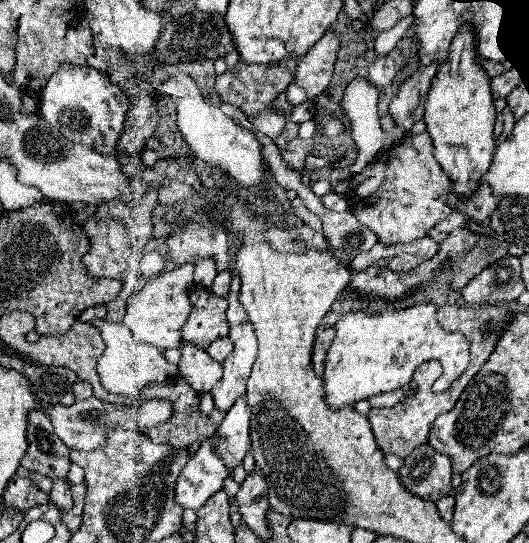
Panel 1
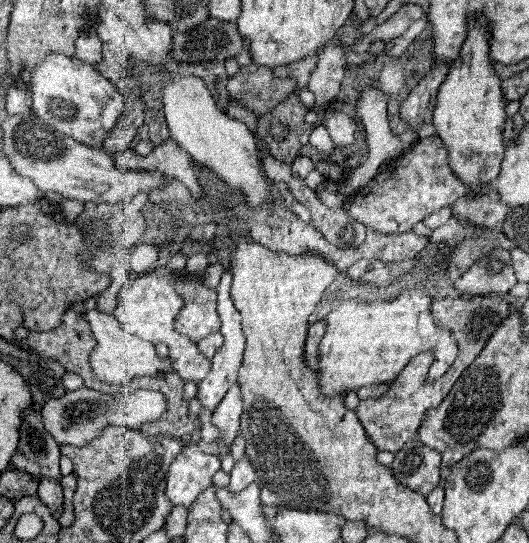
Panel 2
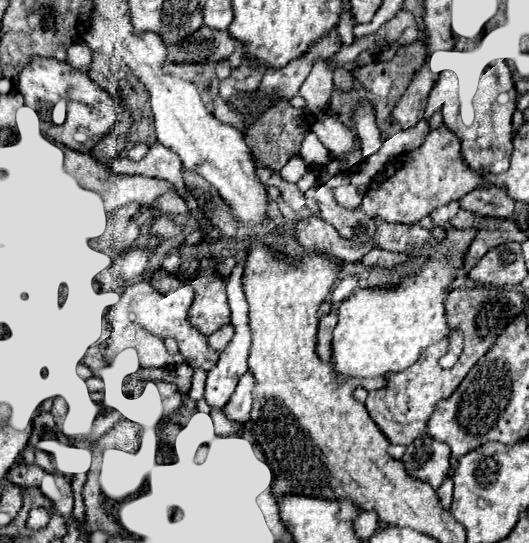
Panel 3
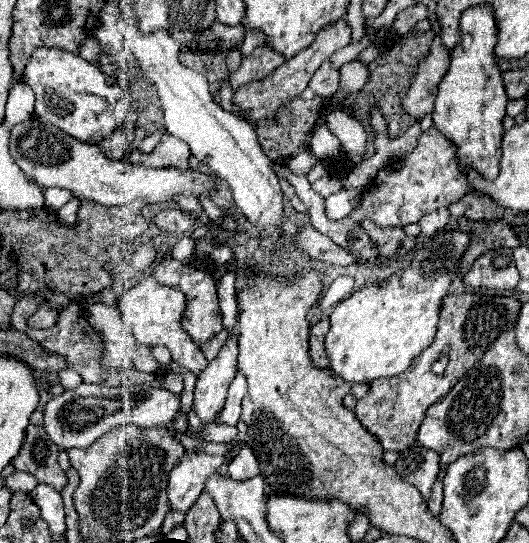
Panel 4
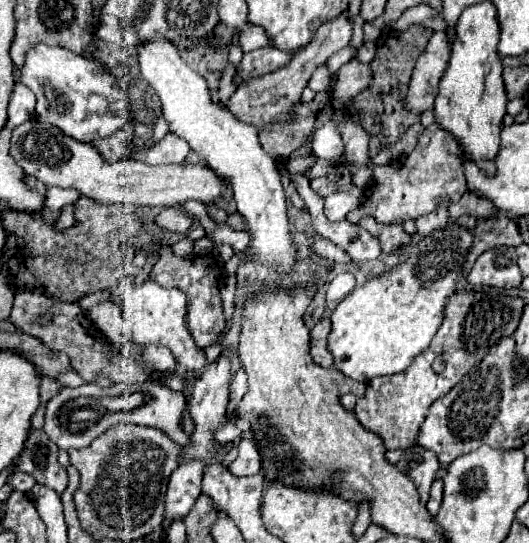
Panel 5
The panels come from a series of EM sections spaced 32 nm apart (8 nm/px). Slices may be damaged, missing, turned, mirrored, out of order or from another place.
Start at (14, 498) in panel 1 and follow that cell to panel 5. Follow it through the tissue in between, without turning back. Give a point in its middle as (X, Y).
(22, 482)

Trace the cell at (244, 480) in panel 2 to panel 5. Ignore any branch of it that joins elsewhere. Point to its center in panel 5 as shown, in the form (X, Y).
(248, 463)

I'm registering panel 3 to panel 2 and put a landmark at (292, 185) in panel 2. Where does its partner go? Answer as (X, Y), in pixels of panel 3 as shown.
(282, 192)

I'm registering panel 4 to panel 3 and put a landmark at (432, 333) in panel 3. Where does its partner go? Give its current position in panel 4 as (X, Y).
(422, 340)

